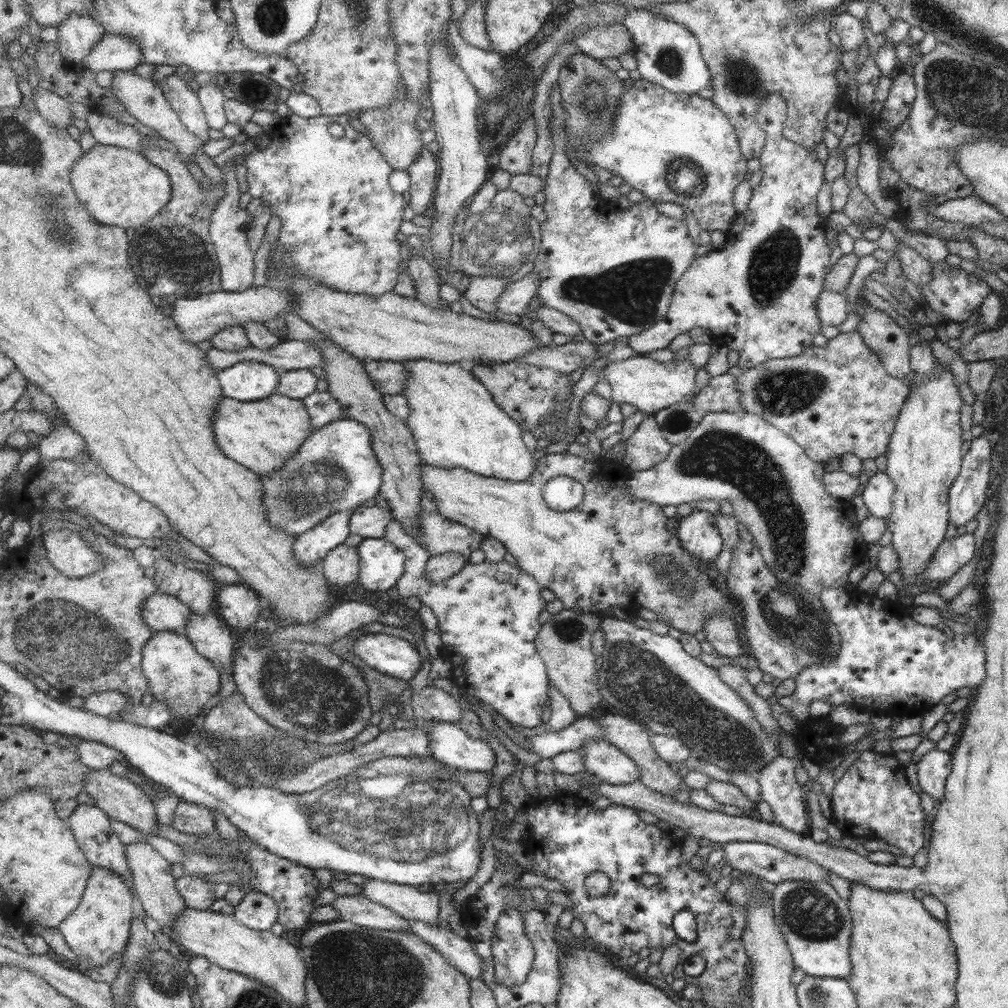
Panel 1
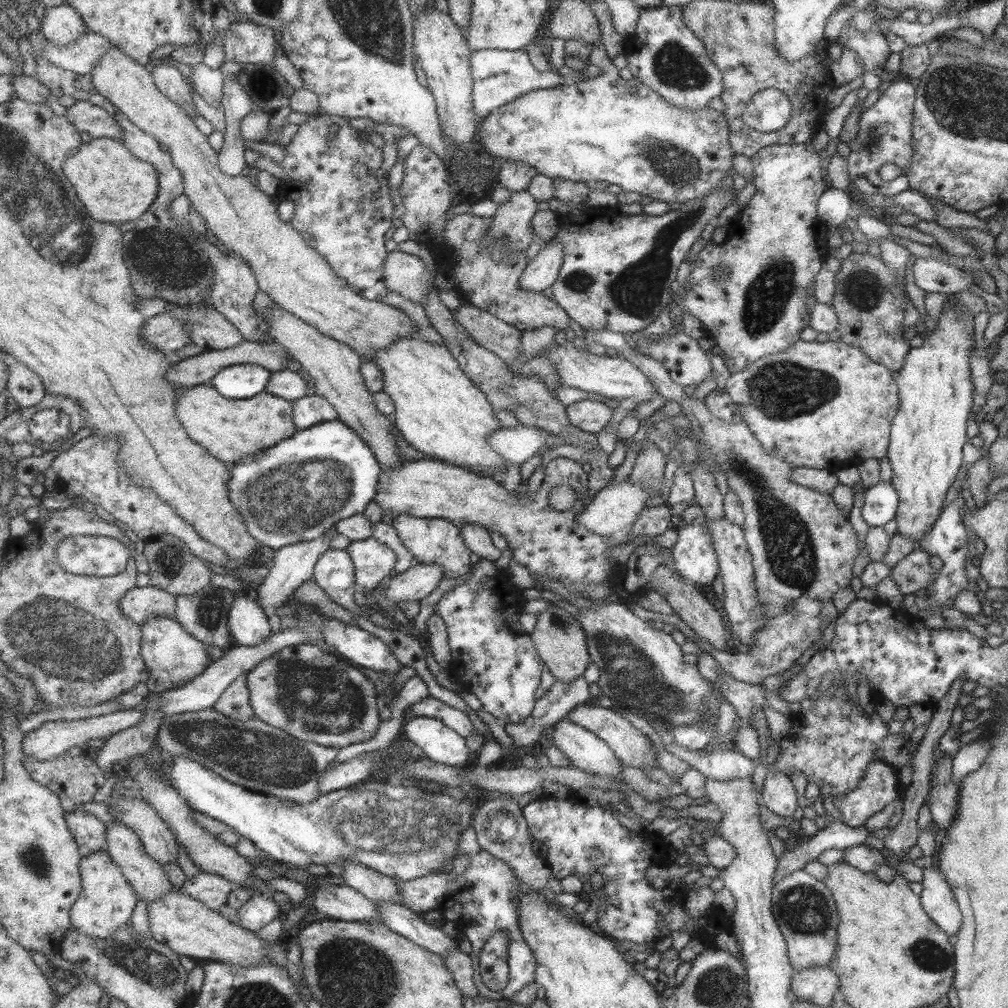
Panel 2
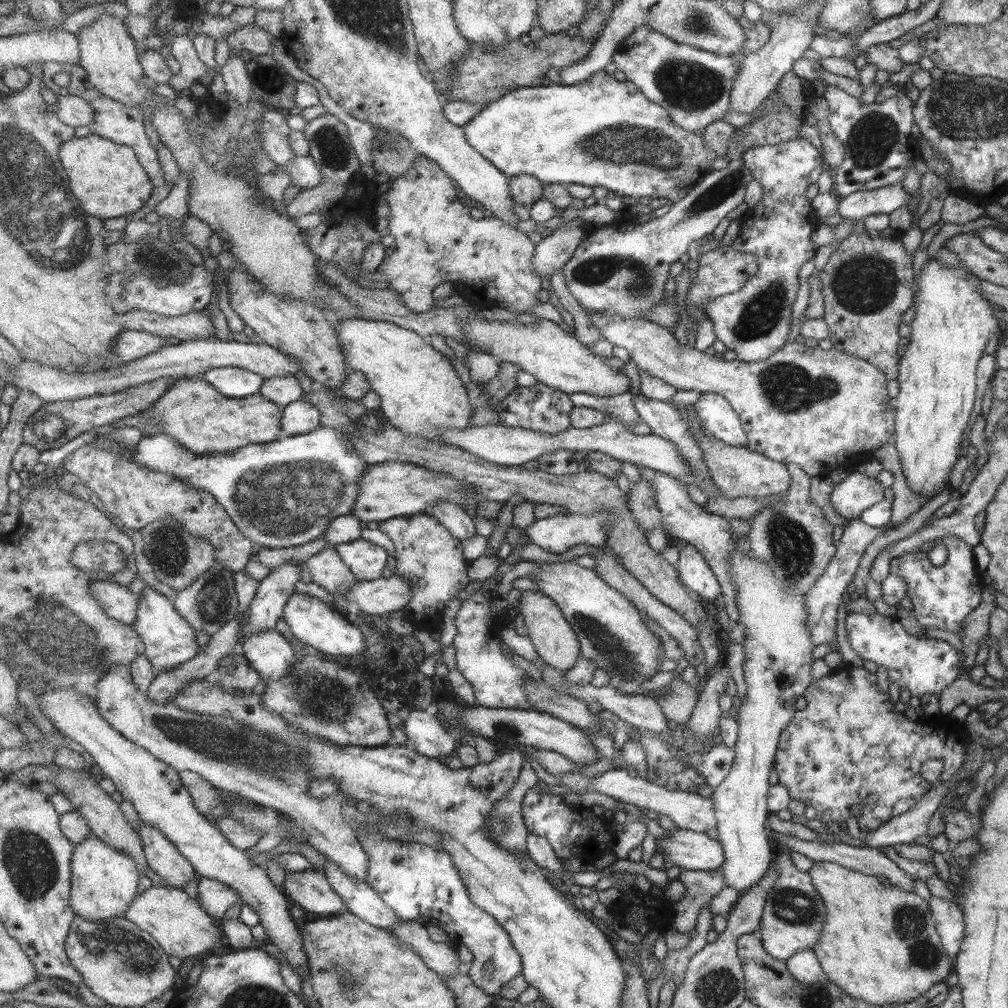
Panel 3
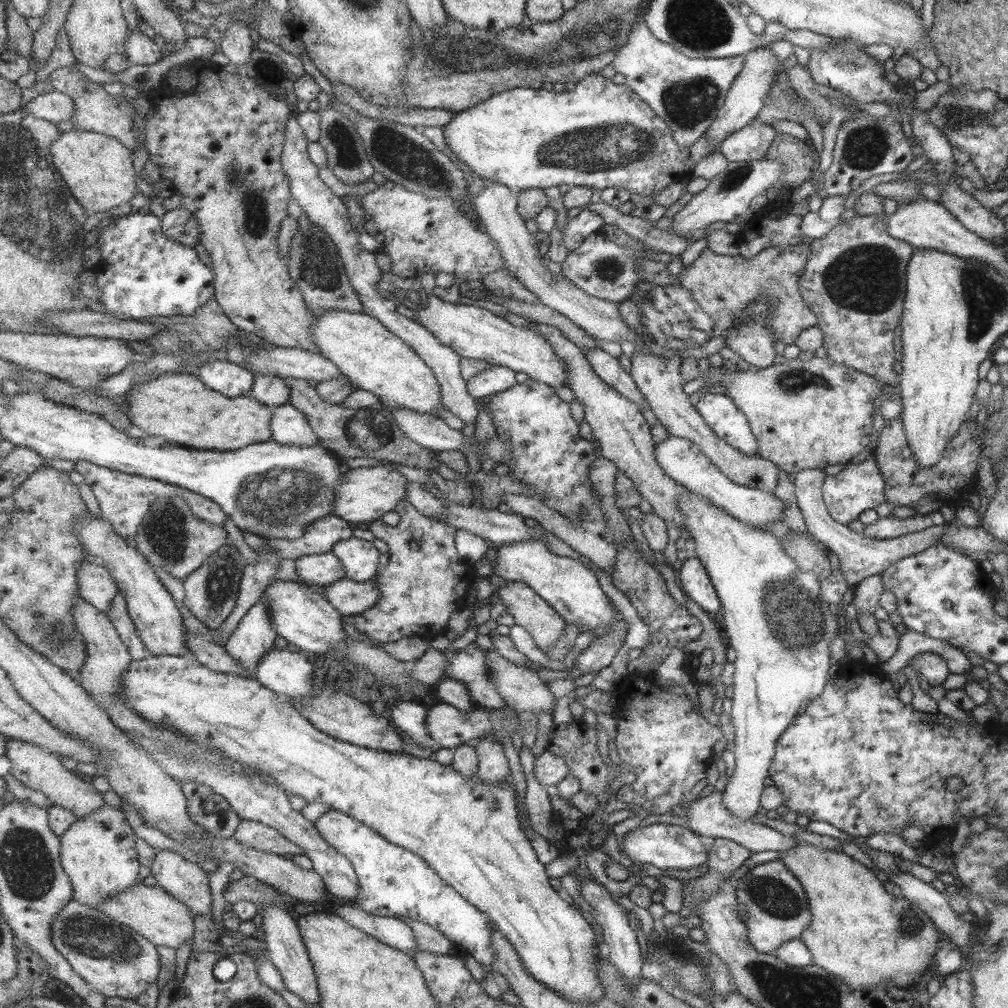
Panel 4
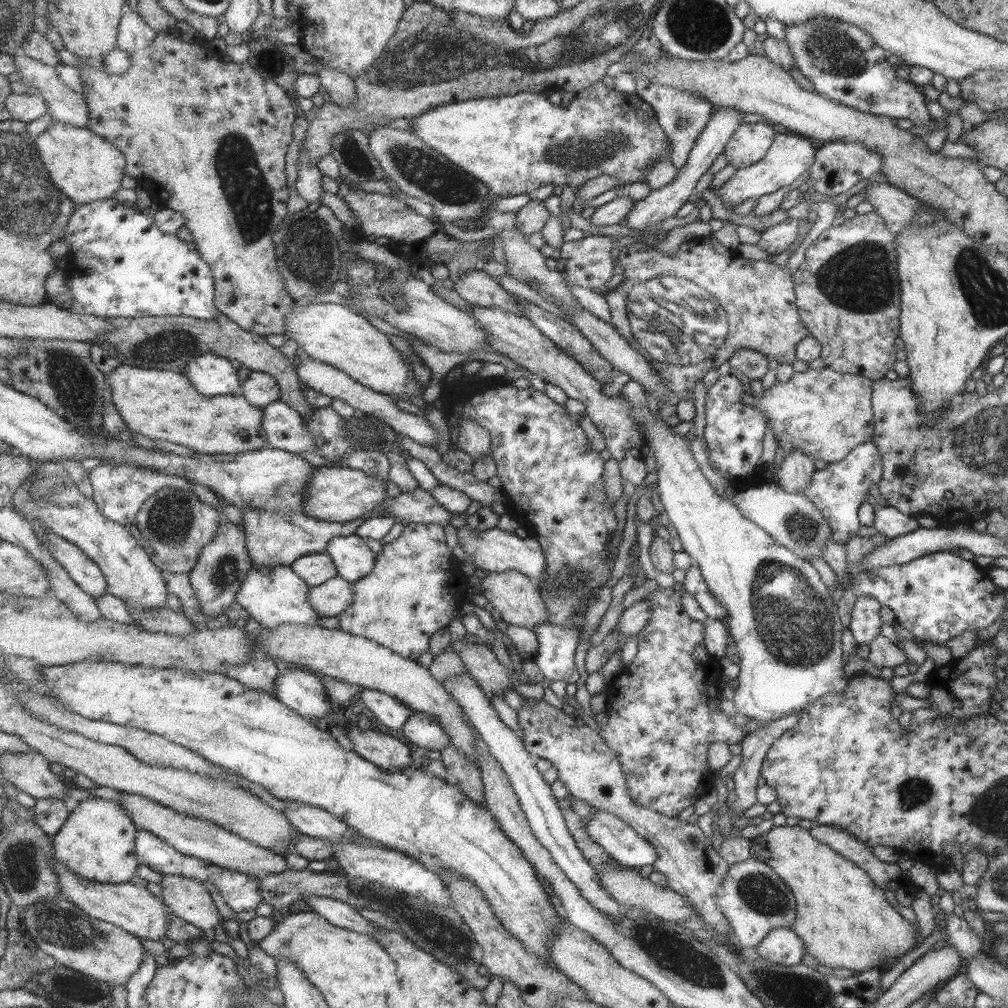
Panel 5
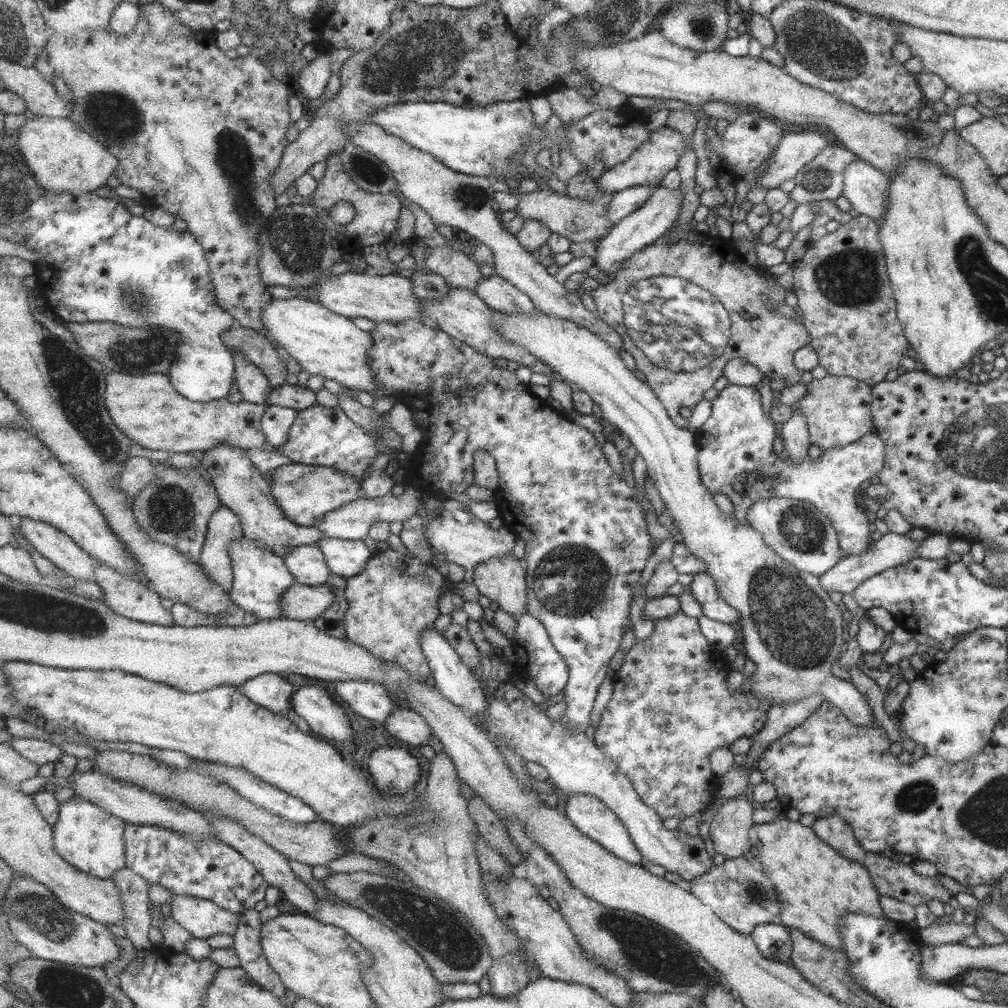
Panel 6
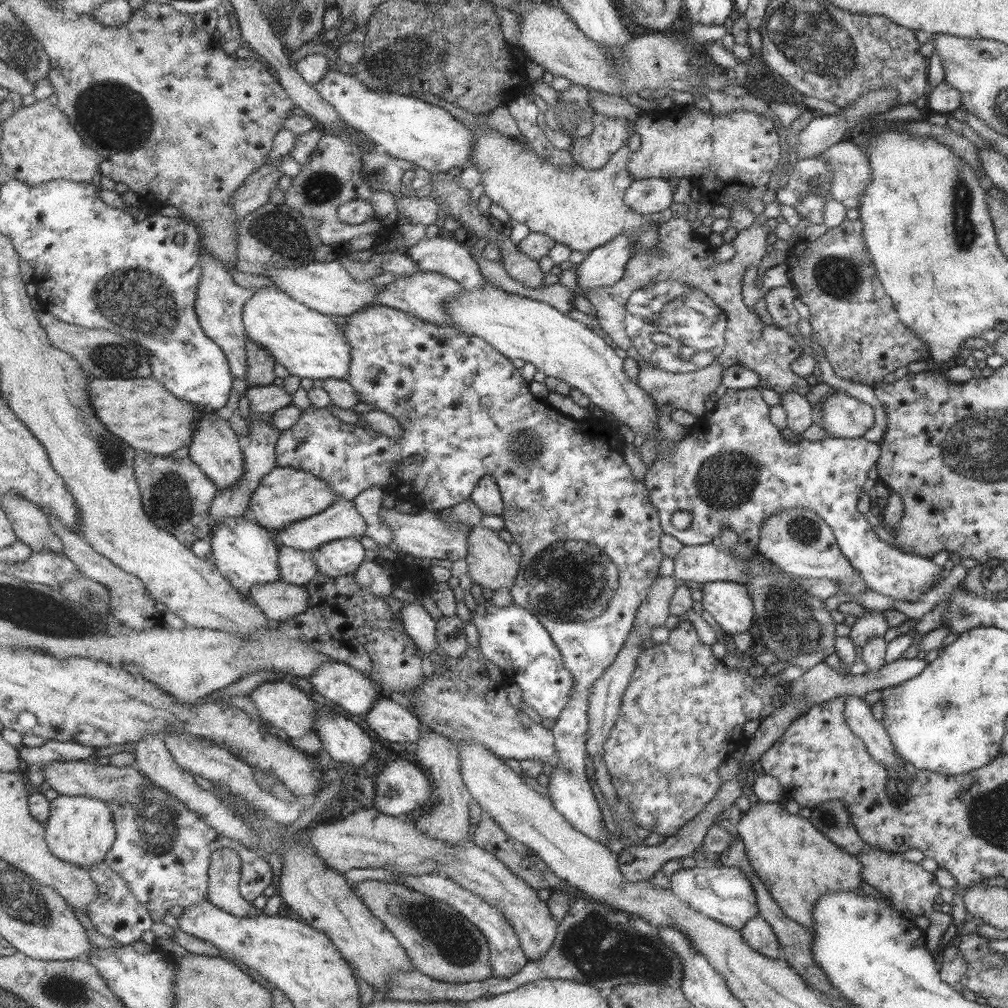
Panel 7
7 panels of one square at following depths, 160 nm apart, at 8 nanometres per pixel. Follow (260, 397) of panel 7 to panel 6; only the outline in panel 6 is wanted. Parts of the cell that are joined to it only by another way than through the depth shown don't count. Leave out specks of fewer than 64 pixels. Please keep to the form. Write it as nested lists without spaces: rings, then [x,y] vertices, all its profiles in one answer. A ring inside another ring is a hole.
[[[285,383],[283,386],[274,388],[266,400],[268,406],[285,406],[293,408],[298,412],[311,408],[316,404],[316,391],[311,390],[306,385],[293,385]]]

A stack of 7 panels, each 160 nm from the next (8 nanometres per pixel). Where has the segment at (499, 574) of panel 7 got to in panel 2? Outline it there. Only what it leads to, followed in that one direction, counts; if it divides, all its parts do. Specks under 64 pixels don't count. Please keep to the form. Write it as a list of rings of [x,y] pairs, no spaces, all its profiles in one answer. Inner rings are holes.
[[[558,604],[547,606],[537,616],[536,626],[531,633],[533,643],[544,662],[544,666],[549,670],[554,681],[561,684],[571,684],[581,678],[585,666],[589,664],[587,658],[587,646],[585,645],[585,634],[575,617],[560,609]]]

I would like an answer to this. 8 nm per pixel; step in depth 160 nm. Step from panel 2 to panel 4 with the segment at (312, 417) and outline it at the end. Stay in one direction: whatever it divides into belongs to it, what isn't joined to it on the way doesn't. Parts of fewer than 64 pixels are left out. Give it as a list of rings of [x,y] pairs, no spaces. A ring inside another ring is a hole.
[[[290,402],[272,408],[272,440],[291,446],[315,446],[320,439],[309,419]]]

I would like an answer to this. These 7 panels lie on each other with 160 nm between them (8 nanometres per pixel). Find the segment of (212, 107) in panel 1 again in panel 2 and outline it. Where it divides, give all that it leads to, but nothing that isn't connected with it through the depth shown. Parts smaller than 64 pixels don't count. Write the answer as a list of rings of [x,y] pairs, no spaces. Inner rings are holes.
[[[207,64],[189,65],[191,68],[193,90],[197,91],[208,103],[221,107],[224,95],[225,74],[217,68],[210,68]]]

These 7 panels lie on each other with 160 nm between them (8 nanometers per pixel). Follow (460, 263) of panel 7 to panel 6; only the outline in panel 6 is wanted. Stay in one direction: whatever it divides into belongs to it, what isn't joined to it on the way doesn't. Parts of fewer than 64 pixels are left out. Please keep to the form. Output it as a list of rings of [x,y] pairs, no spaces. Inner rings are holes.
[[[494,275],[481,280],[476,293],[495,311],[504,313],[532,313],[538,311],[535,303],[509,280]]]

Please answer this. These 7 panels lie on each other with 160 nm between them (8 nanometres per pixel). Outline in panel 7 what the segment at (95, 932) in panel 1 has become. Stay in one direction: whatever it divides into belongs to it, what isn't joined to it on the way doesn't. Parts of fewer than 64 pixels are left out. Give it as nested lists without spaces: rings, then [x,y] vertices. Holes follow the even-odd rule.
[[[58,795],[50,804],[50,817],[45,823],[46,839],[55,856],[89,868],[92,864],[104,862],[116,839],[112,807],[109,802],[87,795]]]

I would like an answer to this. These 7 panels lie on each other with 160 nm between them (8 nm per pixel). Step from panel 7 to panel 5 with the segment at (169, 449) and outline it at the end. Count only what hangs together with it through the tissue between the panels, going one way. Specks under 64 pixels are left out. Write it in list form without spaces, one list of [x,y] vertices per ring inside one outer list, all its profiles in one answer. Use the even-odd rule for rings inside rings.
[[[120,364],[110,374],[108,382],[113,390],[113,404],[132,432],[143,434],[153,440],[167,440],[182,444],[201,454],[238,454],[270,447],[264,429],[265,410],[253,406],[243,394],[205,396],[201,394],[183,372],[139,368]]]

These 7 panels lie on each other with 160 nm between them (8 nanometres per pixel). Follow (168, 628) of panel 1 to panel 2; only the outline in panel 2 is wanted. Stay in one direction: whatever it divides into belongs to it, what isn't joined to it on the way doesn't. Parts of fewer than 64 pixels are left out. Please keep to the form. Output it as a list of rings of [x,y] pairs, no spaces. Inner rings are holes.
[[[153,585],[127,591],[120,602],[125,616],[141,626],[153,616],[169,616],[175,619],[177,614],[176,595]]]

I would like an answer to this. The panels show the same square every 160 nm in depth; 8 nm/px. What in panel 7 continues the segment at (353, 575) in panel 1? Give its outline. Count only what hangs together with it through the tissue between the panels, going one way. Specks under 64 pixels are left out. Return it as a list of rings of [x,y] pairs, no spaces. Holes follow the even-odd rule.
[[[282,545],[278,563],[281,571],[280,580],[289,584],[304,586],[321,573],[314,562],[312,551]]]

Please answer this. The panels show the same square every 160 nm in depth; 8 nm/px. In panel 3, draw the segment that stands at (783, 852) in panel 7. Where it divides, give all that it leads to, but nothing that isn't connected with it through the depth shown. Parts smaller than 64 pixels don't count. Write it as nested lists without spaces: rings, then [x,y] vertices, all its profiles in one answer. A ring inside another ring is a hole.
[[[813,861],[806,872],[824,901],[825,909],[824,926],[811,949],[826,978],[850,997],[874,1005],[910,1001],[925,994],[934,984],[943,982],[953,970],[953,958],[944,954],[927,901],[897,887],[885,888],[875,876],[833,862]]]

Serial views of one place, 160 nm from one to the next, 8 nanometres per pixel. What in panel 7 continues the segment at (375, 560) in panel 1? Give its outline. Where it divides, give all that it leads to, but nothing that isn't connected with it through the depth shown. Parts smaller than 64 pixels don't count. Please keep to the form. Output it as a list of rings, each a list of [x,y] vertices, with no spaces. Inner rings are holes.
[[[357,537],[335,539],[312,551],[314,562],[327,576],[354,574],[365,562],[366,549]]]

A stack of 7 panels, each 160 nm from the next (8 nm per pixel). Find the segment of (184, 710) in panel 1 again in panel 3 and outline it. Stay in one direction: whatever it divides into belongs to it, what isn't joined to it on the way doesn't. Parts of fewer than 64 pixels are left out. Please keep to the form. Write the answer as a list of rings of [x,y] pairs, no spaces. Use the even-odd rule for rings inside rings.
[[[147,585],[138,597],[139,610],[133,628],[141,636],[142,651],[152,662],[155,671],[159,674],[173,672],[180,664],[195,658],[201,652],[195,638],[195,628],[177,612],[174,602],[168,596]]]

